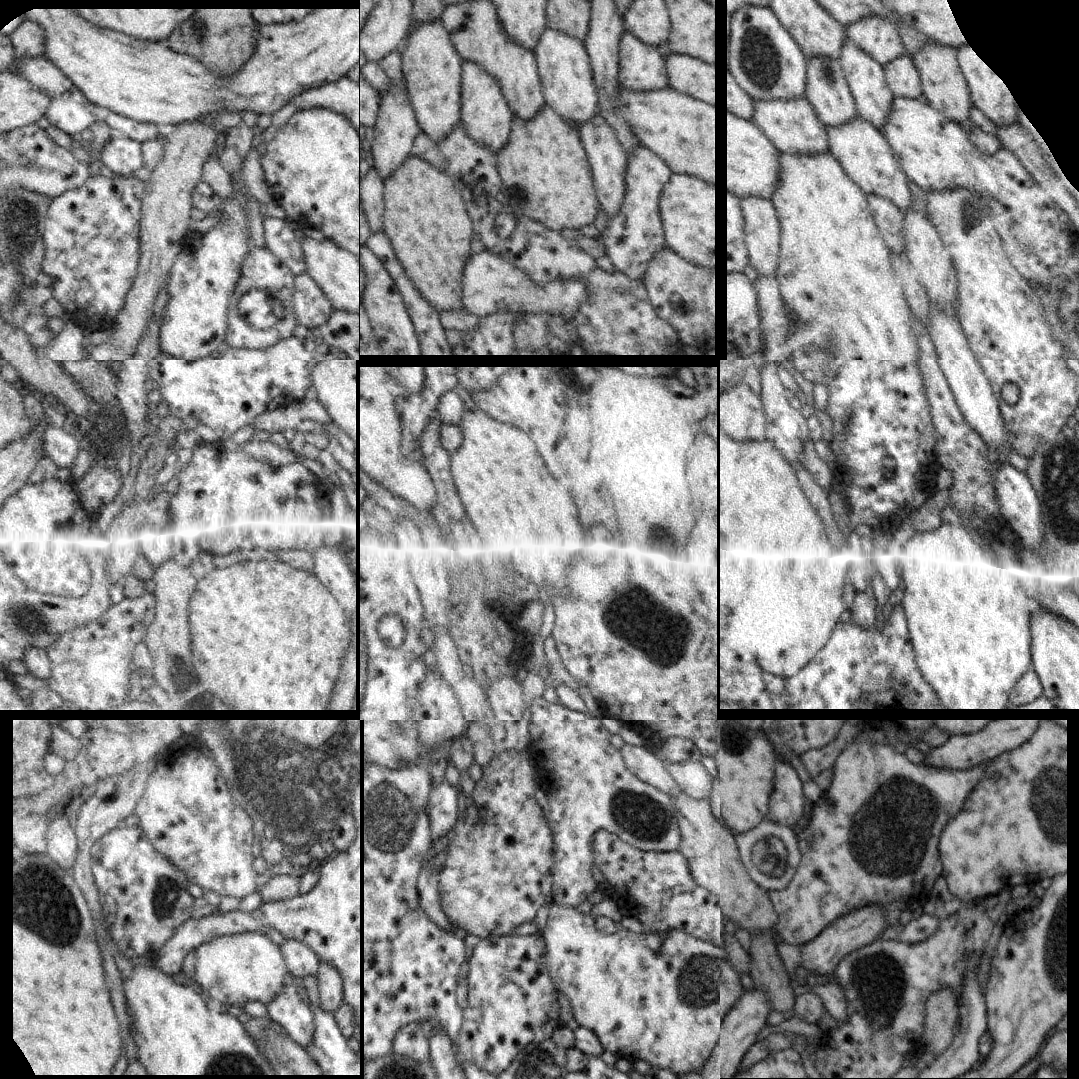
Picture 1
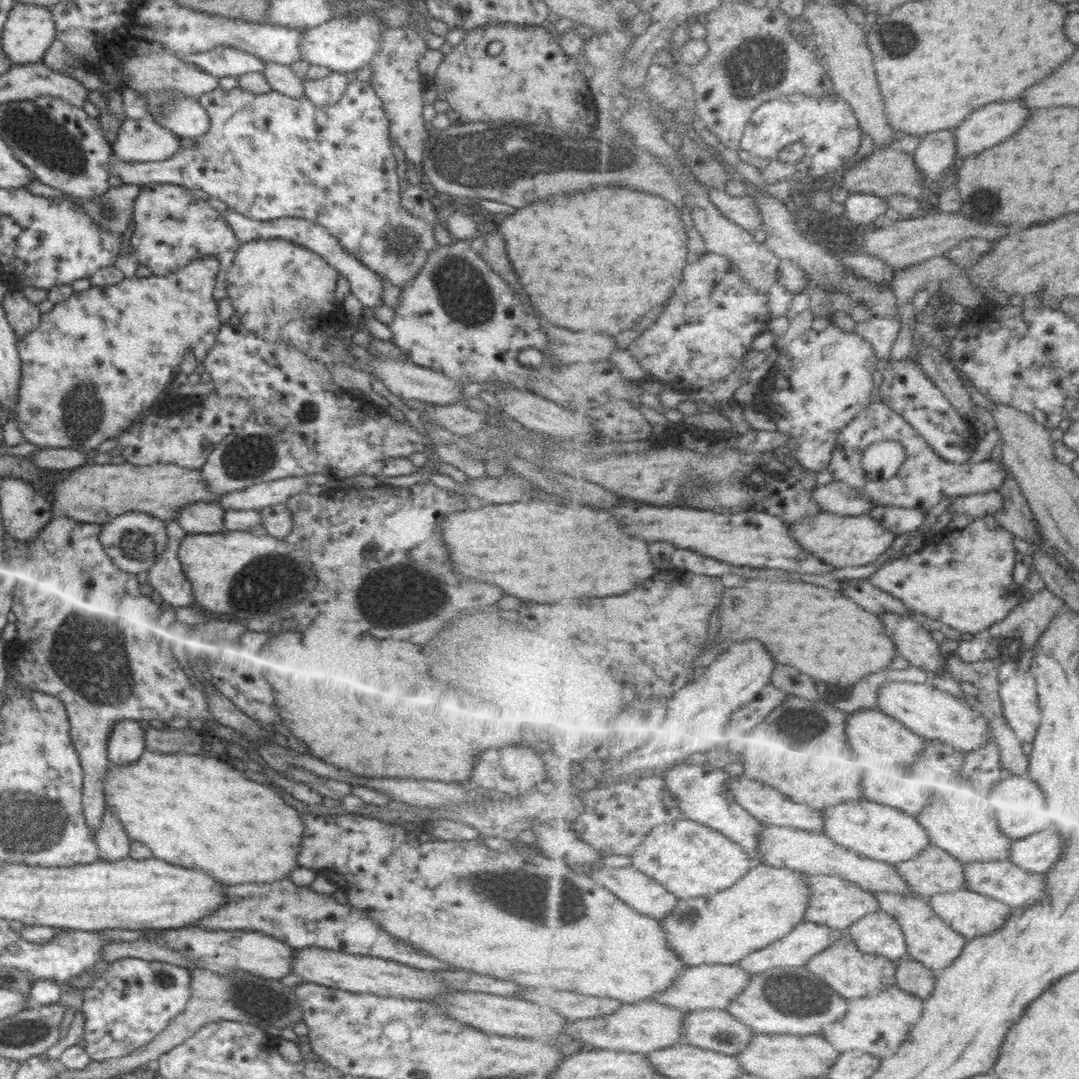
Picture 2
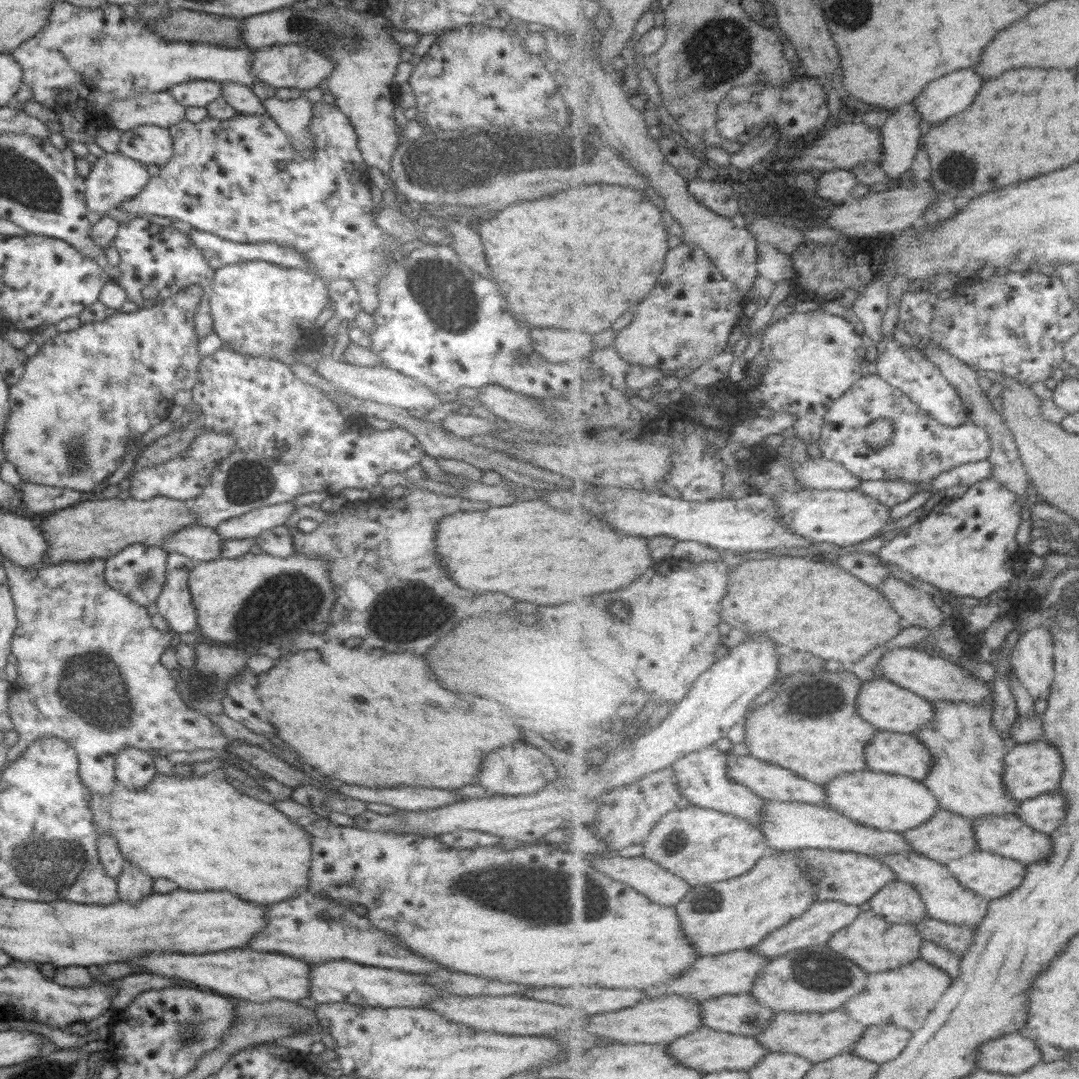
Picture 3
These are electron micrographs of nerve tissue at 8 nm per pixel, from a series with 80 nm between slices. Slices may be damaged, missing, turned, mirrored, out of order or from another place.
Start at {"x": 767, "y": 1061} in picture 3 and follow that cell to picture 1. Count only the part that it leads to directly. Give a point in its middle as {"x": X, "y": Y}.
{"x": 879, "y": 35}

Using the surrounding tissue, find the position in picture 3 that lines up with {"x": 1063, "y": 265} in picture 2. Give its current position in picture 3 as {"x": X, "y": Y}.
{"x": 1044, "y": 224}

